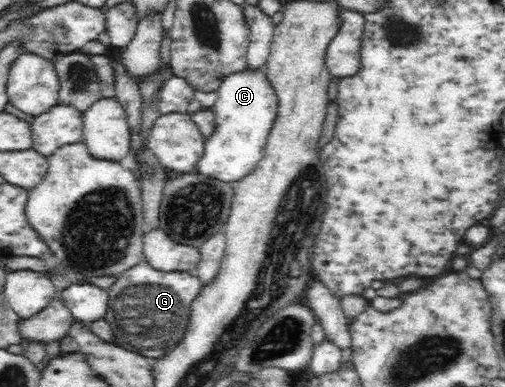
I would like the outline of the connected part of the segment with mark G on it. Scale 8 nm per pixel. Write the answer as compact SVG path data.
M146 260L139 262L133 267L134 268L126 270L124 273L118 275L118 280L116 280L116 282L114 282L114 284L112 284L112 286L107 290L109 300L105 320L112 329L112 335L114 335L114 342L116 344L120 345L126 350L141 354L146 358L156 360L165 354L168 354L170 352L170 346L174 346L174 342L181 340L182 330L186 330L186 314L190 314L190 304L192 300L194 300L194 298L200 294L200 290L203 286L201 285L200 280L194 275L194 273L191 272L159 272L158 270L152 269Z

